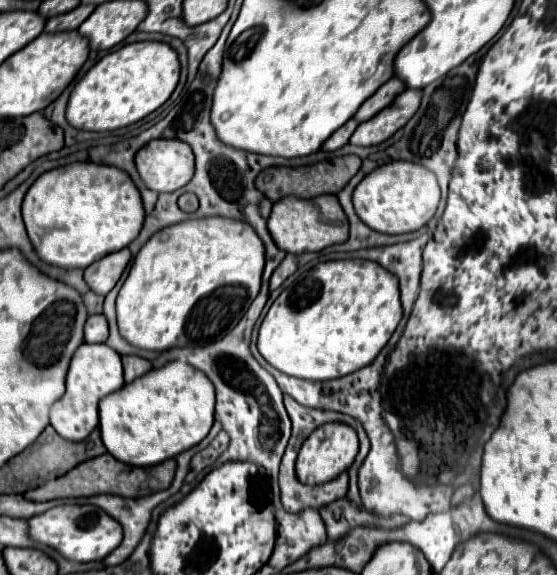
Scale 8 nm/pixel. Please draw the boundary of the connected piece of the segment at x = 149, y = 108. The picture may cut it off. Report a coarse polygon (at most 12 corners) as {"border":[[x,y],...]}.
{"border":[[164,42],[126,44],[74,86],[66,120],[124,128],[180,78]]}

